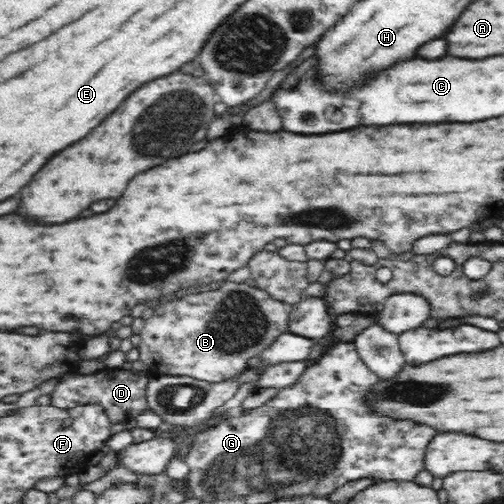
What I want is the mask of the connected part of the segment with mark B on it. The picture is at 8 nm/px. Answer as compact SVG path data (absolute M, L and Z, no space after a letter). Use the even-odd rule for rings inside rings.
M226 280L217 290L194 292L158 305L141 330L141 362L154 374L191 376L218 384L240 378L252 366L250 362L274 345L276 338L288 332L290 308L274 300L267 292L246 283Z

